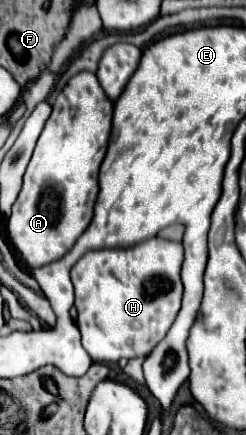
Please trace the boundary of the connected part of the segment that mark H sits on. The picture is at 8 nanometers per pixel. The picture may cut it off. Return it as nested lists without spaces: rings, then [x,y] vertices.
[[[149,238],[131,248],[115,250],[93,250],[81,256],[71,268],[71,282],[75,286],[75,308],[77,326],[83,336],[83,348],[93,358],[93,362],[119,362],[121,358],[147,356],[157,342],[161,342],[171,328],[179,308],[183,284],[179,278],[183,264],[181,242],[169,242],[163,238]]]

